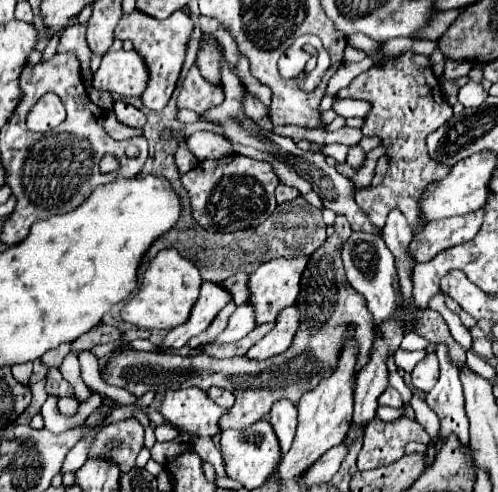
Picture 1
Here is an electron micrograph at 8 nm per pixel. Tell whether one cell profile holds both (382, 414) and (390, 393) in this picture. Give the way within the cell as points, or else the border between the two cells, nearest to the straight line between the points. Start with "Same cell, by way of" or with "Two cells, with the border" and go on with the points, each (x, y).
Two cells, with the border (378, 405), (397, 409), (403, 407)

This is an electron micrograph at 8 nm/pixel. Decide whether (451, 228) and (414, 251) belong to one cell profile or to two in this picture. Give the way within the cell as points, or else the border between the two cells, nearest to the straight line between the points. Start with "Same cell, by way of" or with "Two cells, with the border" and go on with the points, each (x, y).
Same cell, by way of (429, 235)

